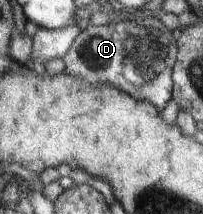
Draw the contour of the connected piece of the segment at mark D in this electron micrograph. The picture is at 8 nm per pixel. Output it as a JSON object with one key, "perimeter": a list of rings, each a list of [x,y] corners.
{"perimeter":[[[148,18],[146,21],[118,21],[108,25],[89,25],[82,30],[74,39],[72,47],[68,49],[63,60],[66,64],[64,71],[70,77],[82,77],[84,81],[93,82],[94,85],[106,84],[117,86],[130,95],[142,101],[148,101],[162,109],[172,95],[172,65],[176,59],[176,39],[172,37],[172,31],[166,29],[158,18]]]}

